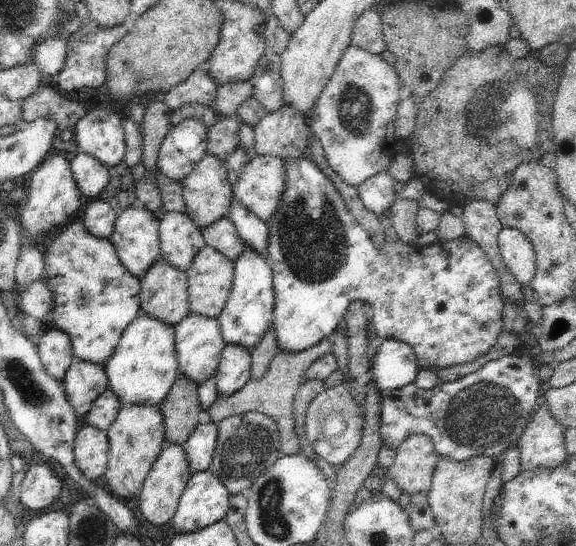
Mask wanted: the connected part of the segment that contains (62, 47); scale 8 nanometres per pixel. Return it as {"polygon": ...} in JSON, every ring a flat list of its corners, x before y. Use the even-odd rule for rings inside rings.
{"polygon":[[68,36,63,38,49,38,49,40,45,40,35,51,32,61,39,68,43,83,52,83,54,76,57,76,63,70,67,40]]}

